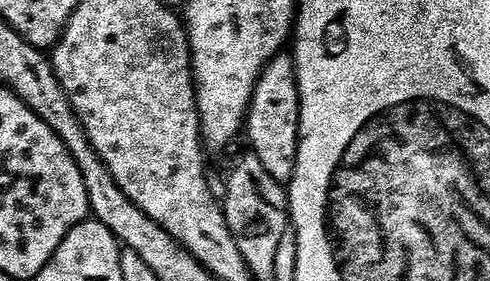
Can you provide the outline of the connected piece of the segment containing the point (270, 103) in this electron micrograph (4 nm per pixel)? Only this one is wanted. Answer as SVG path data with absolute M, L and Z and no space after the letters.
M291 53L276 54L256 77L248 113L244 116L243 133L248 133L250 153L258 156L262 168L285 184L292 181L298 144L300 143L300 93L296 83L296 61Z

